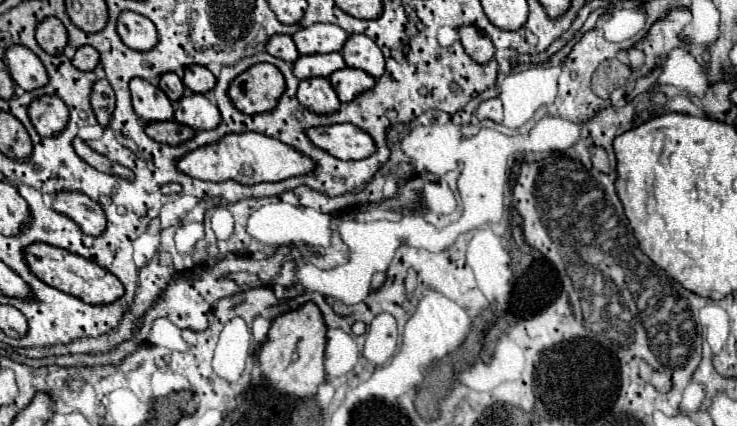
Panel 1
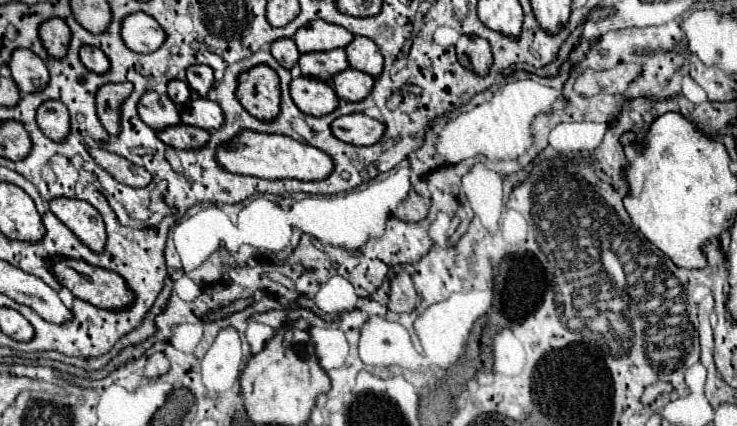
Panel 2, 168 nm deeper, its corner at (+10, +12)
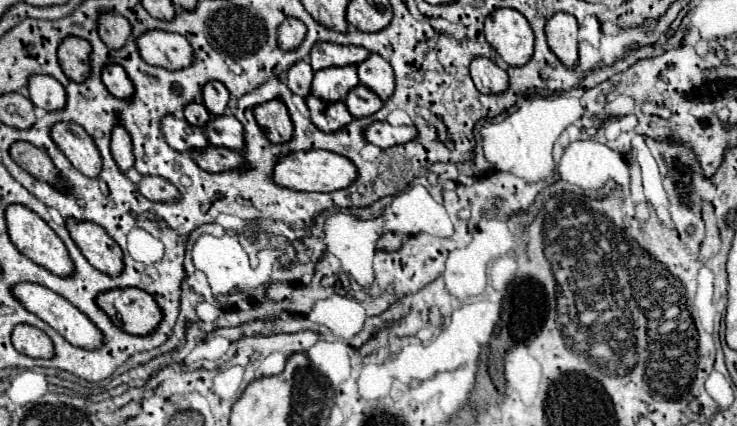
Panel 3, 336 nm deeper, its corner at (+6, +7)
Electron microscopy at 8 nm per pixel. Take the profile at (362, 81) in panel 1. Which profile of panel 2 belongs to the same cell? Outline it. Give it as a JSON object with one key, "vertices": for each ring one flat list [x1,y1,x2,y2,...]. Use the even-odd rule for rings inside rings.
{"vertices":[[346,68,344,72,338,72,336,76,332,76,332,88,334,92,350,102,358,102,364,96,368,96,368,92,372,90,374,78,368,76,366,72,356,72,354,68]]}

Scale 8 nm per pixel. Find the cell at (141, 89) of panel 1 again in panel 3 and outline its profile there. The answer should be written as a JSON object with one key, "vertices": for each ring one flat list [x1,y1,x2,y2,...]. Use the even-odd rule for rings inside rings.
{"vertices":[[174,115,164,117,162,133,166,137,166,143,178,153,190,153,208,147,208,137,204,137,204,129,196,129,194,125,188,125,188,121]]}

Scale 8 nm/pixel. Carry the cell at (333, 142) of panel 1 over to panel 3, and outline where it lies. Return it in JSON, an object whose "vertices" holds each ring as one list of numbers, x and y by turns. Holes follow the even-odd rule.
{"vertices":[[372,123,366,129,366,139,374,145,378,145,380,149,388,149,394,145,402,145,408,141,416,139,416,127,414,125,400,125,394,127,390,123]]}

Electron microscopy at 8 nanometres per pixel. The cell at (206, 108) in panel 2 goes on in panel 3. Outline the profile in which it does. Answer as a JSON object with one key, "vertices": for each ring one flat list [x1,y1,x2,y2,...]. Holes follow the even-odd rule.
{"vertices":[[220,115,212,117,210,123,204,127,210,143,214,147,224,147,242,153,246,143,244,143,244,127,234,115]]}

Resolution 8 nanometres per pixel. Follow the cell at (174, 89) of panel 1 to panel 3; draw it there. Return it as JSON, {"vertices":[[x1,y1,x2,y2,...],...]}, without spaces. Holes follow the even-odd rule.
{"vertices":[[190,103,190,105,186,105,184,115,186,115,186,121,188,121,190,125,200,127,200,129,210,121,208,109,206,109,204,105,200,105,200,103]]}

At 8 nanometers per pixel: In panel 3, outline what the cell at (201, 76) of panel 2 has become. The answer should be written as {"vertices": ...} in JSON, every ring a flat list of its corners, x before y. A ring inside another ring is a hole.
{"vertices":[[210,81,204,87,204,105,212,115,224,115,230,101,230,91,220,81]]}

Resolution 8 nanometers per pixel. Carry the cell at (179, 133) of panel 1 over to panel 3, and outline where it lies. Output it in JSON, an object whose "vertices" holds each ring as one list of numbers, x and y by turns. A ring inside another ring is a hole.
{"vertices":[[208,147,204,151,196,151,196,153,192,153,192,159,208,173,248,169,248,163,240,153,224,149,224,147]]}

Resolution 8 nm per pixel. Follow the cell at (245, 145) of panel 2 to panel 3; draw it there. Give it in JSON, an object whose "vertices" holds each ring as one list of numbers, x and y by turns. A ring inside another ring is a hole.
{"vertices":[[312,149,312,151,298,151,286,157,280,157,274,169,274,181,282,187,294,189,294,191,316,191,316,193,330,193,338,189,346,189,356,181,358,171,348,157,324,151,324,149]]}

